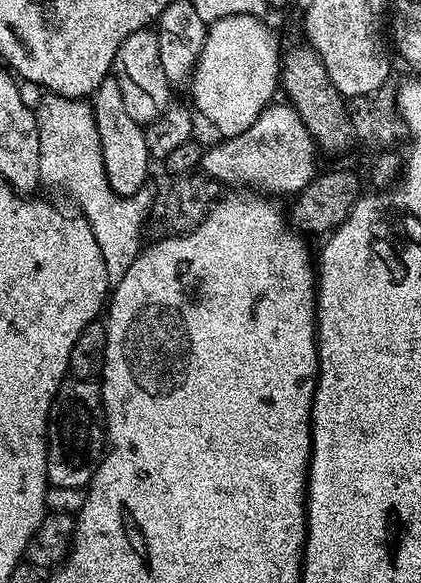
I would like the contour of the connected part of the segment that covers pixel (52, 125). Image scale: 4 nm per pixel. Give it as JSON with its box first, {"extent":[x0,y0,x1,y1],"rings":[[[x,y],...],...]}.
{"extent":[36,92,144,286],"rings":[[[52,92],[45,96],[36,105],[40,182],[78,204],[77,212],[92,227],[92,235],[96,235],[111,286],[118,285],[140,252],[138,243],[144,236],[144,229],[138,226],[138,213],[130,213],[130,209],[122,205],[122,197],[114,193],[108,183],[95,110],[91,106],[89,109],[85,100],[76,97],[61,97]]]}

